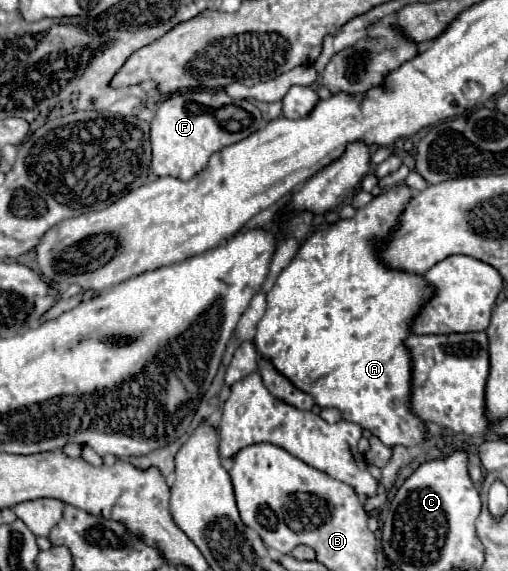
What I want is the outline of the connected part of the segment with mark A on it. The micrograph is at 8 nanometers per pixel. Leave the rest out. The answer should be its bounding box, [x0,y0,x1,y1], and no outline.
[253,185,435,447]

